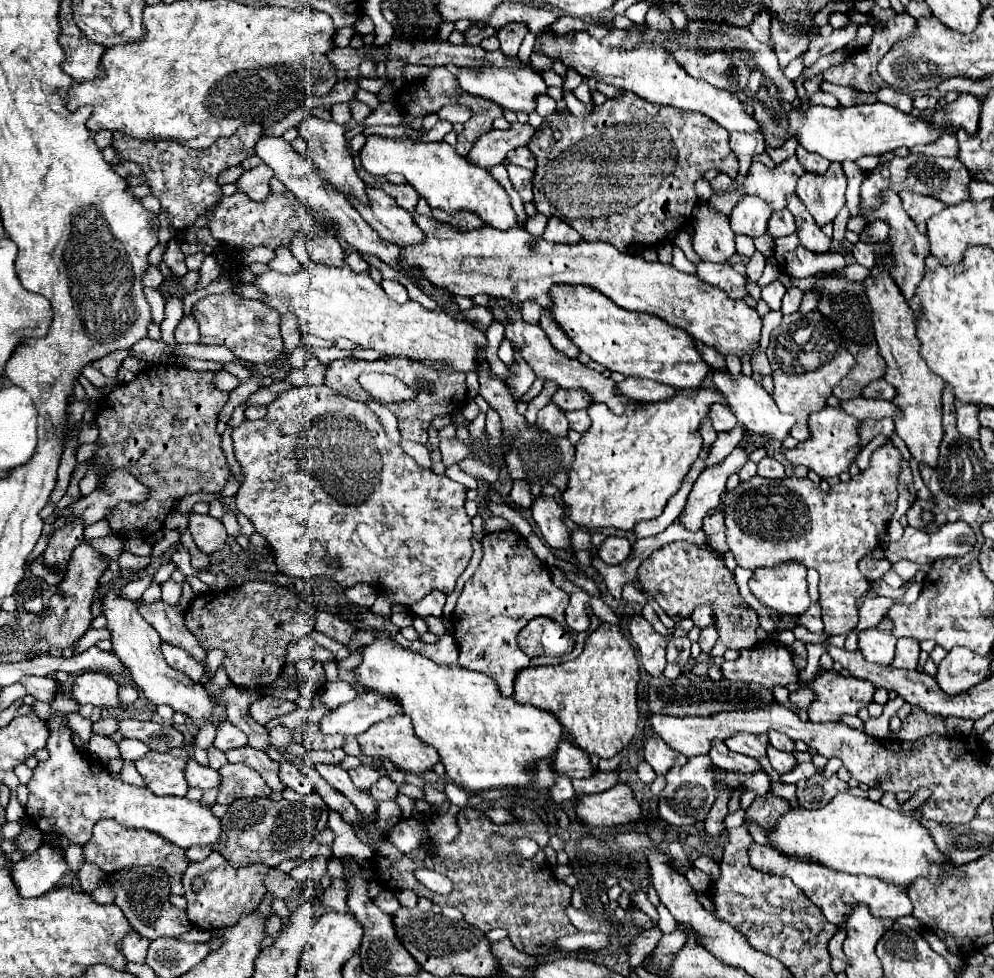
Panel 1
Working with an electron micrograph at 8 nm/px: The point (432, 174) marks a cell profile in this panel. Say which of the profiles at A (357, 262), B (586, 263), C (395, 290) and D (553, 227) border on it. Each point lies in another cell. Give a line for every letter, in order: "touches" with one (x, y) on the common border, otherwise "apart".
A: apart
B: touches (500, 229)
C: apart
D: apart

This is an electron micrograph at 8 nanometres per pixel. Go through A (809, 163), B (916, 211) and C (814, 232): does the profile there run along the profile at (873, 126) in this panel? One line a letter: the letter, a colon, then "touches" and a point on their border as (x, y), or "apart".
A: touches (815, 151)
B: apart
C: apart

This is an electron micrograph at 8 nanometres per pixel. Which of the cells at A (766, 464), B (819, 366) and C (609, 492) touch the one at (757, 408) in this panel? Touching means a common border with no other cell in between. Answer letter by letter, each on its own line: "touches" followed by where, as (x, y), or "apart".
A: apart
B: touches (785, 413)
C: touches (723, 395)

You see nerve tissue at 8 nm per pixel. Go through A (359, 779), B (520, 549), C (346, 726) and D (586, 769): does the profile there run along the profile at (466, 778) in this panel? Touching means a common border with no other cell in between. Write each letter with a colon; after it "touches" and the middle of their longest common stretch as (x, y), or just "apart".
A: apart
B: touches (489, 677)
C: touches (387, 695)
D: touches (557, 750)

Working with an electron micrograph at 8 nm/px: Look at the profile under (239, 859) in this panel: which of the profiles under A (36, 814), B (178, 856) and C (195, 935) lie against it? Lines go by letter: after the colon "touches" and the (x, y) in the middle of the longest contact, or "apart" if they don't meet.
A: touches (221, 833)
B: apart
C: apart

